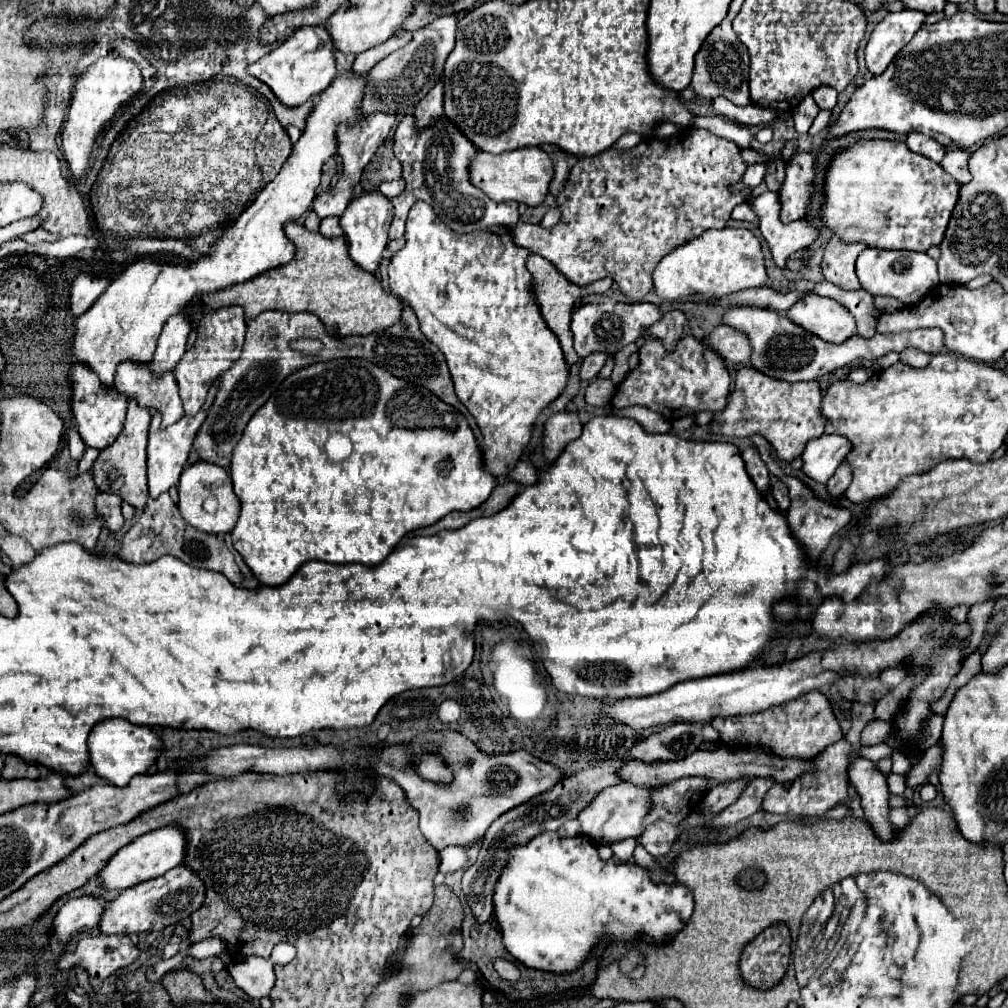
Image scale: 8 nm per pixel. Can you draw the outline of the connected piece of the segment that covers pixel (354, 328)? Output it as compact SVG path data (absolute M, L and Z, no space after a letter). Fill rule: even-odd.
M293 222L285 226L285 230L297 248L289 266L279 266L269 274L261 274L261 278L251 278L245 284L219 290L213 298L203 298L203 304L209 308L239 304L245 308L245 320L251 320L265 310L313 312L323 322L325 332L333 338L379 332L401 320L405 304L385 290L373 274L361 270L351 260L345 236L325 238L319 232L309 232L305 226Z

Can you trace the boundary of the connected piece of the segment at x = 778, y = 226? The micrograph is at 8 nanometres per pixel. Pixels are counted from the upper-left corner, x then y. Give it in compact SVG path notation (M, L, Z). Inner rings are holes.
M767 190L759 196L755 196L749 202L749 206L759 220L759 230L763 234L763 238L767 240L773 260L779 268L785 268L785 262L789 256L807 248L817 238L815 226L811 226L803 220L797 220L791 224L781 222L781 218L779 218L781 204L779 204L779 194L775 194L775 192Z

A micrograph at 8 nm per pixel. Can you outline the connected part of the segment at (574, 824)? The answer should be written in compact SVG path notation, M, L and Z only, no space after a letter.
M571 820L571 822L565 822L565 824L557 830L557 834L559 834L561 838L579 836L579 834L581 834L581 826L579 826L579 822L577 822L577 820Z

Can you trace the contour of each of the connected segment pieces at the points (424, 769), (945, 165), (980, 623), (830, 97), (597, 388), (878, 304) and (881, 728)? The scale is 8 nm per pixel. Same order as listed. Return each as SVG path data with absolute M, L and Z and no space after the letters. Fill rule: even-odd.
M423 756L421 760L417 760L417 770L421 772L421 776L433 782L451 782L451 774L447 766L443 766L441 758L437 756Z
M947 150L945 158L941 160L941 168L951 174L959 184L969 182L971 174L967 170L967 160L969 160L969 152L965 150Z
M989 598L989 600L983 600L981 604L973 604L969 608L969 622L973 626L973 636L969 636L967 640L967 656L981 644L983 640L983 632L985 632L985 624L991 616L991 610L995 606L995 598Z
M819 86L817 90L813 90L813 98L821 110L831 110L837 104L837 90L829 86Z
M597 376L585 390L585 402L591 406L609 406L613 398L613 390L615 390L615 384L611 382L611 378Z
M877 296L877 298L875 298L875 308L881 310L881 312L895 312L897 308L903 308L903 306L901 306L901 302L897 302L895 298Z
M873 718L873 720L867 722L867 726L865 726L863 732L861 732L861 744L865 744L865 746L879 744L879 742L885 740L885 736L887 736L889 730L891 730L891 722Z

